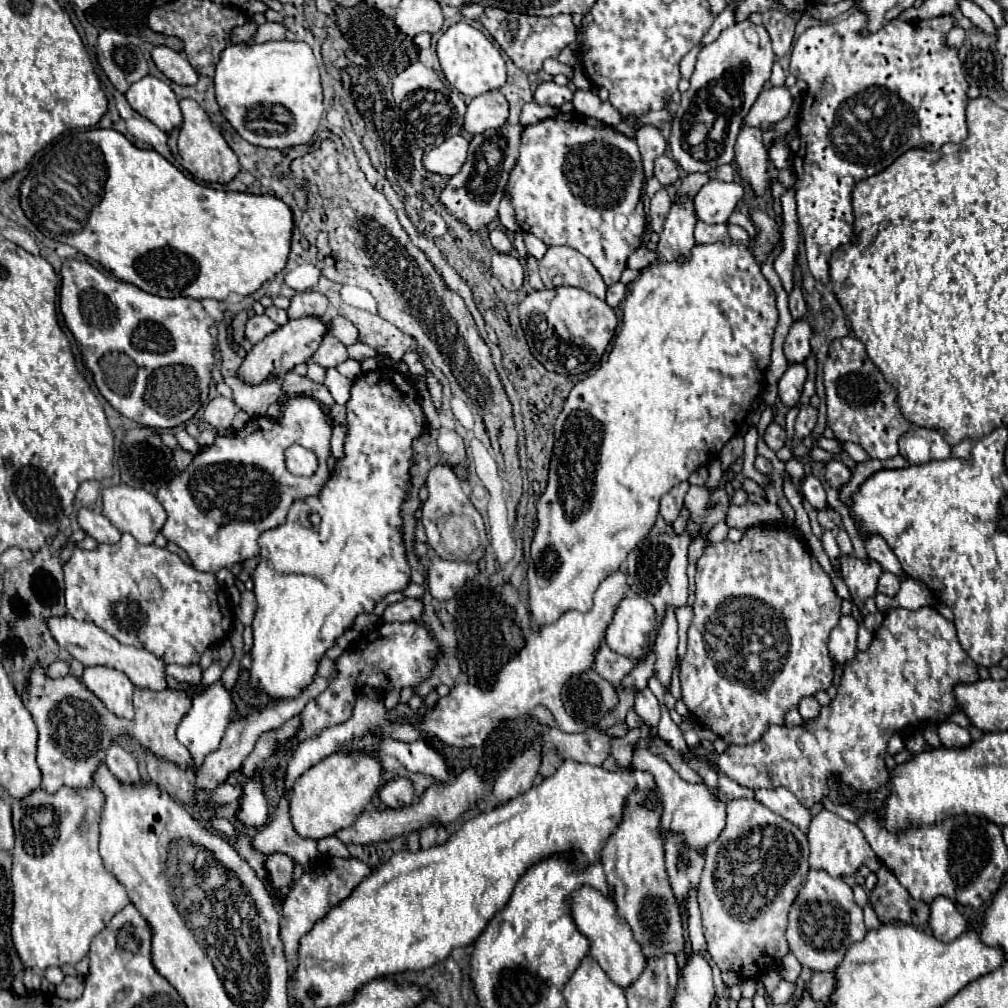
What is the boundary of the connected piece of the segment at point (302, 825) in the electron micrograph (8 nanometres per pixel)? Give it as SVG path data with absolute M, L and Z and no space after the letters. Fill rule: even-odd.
M330 754L308 768L288 792L288 814L298 836L322 840L350 826L378 792L380 774L378 758L366 754Z

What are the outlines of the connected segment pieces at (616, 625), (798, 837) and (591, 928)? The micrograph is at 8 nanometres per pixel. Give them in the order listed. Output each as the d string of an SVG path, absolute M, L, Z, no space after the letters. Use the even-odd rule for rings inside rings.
M626 596L606 630L606 644L622 656L638 658L642 656L644 642L656 622L654 606L642 596Z
M730 800L726 808L726 828L718 840L706 846L706 866L698 886L698 904L702 912L704 938L708 952L722 972L736 972L742 978L756 978L766 968L780 966L788 954L788 942L784 938L788 922L788 906L792 906L804 878L808 876L808 840L806 836L780 814L772 812L758 800Z
M588 886L576 890L572 894L572 918L578 926L578 930L590 938L590 956L602 966L602 970L608 974L608 978L626 990L630 984L638 980L646 966L646 956L640 948L640 944L634 940L632 928L628 922L616 912L616 904L610 898L604 898L598 890L592 890Z

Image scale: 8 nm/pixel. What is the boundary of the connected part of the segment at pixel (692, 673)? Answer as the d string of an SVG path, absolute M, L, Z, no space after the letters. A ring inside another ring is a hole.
M754 524L746 528L746 534L740 542L722 540L718 544L708 544L700 560L696 562L696 602L694 602L694 618L688 628L688 650L680 662L680 684L682 684L682 700L688 706L690 716L712 730L718 738L722 738L726 744L752 744L756 742L764 730L772 724L784 724L784 714L792 708L796 708L796 702L808 694L816 694L818 690L828 690L834 678L834 660L828 652L828 636L830 630L836 626L840 618L840 606L842 598L836 594L830 574L818 564L814 554L810 552L804 538L798 538L784 530L782 526L766 526L766 524Z

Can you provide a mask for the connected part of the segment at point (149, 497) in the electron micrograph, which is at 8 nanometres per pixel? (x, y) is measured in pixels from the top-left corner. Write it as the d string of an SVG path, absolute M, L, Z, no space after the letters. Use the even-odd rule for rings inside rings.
M124 484L104 488L104 492L102 492L102 508L104 508L106 518L120 532L132 534L140 544L154 544L156 534L162 530L162 526L166 522L166 510L156 500L154 494L148 494L146 490L132 488L132 486L124 486Z

